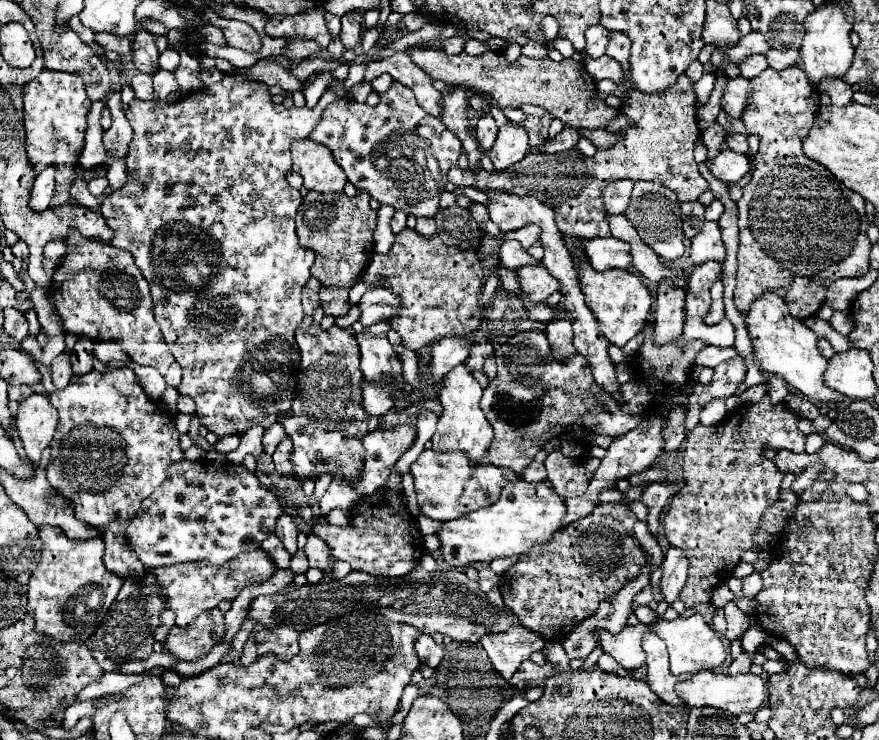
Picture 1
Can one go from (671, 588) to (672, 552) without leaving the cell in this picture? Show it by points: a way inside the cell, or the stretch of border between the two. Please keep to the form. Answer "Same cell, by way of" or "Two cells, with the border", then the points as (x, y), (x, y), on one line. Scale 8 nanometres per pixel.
Same cell, by way of (667, 580)

